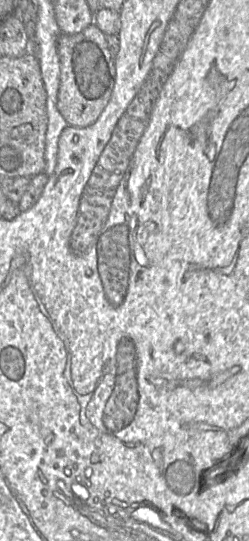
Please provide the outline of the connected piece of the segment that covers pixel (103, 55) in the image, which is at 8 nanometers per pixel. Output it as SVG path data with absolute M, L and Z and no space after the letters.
M92 23L83 31L67 35L62 33L57 40L57 51L60 60L60 85L57 98L57 108L60 114L72 127L88 127L95 123L107 106L116 79L114 57L108 49L106 35Z

